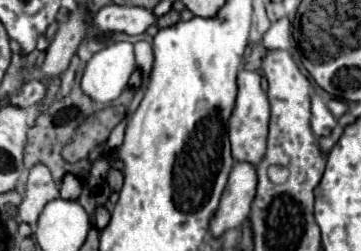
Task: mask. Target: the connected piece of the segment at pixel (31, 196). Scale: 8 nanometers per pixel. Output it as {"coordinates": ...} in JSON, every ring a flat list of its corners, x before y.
{"coordinates":[[35,165,29,171,27,191,25,191,23,203,19,207,17,221,19,223,29,223,31,227,35,227,37,221,39,221,39,213,53,199,59,199,57,183,53,181,53,177,51,177,51,173,45,165]]}

